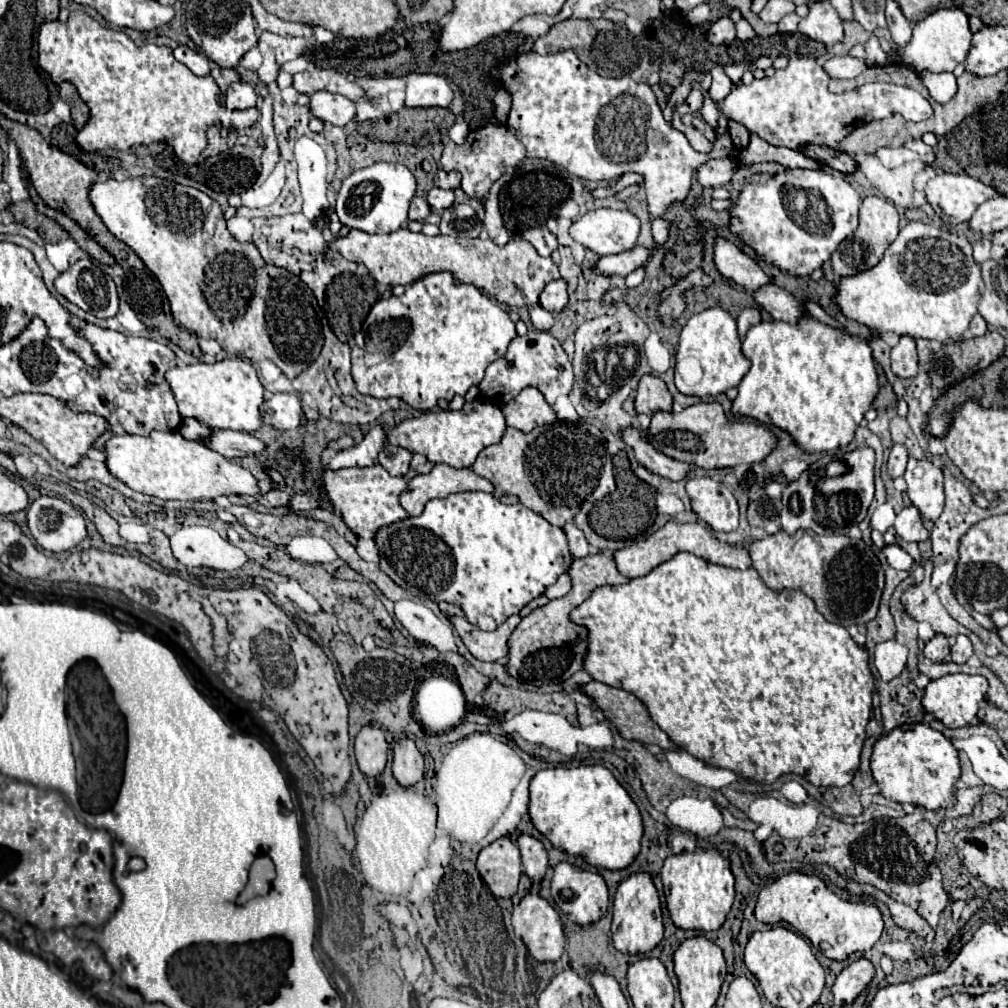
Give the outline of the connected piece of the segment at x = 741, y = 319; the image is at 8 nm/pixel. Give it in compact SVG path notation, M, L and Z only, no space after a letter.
M754 307L744 309L744 311L738 315L738 319L736 319L738 335L744 339L744 335L748 333L748 329L754 327L754 325L758 325L760 321L762 321L762 319L760 319L760 311L758 311L758 309L754 309Z

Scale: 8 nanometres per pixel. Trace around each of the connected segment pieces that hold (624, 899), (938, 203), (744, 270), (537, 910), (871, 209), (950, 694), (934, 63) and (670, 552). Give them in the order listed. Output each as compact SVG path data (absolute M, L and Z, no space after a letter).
M634 873L626 881L620 883L616 895L614 895L614 917L612 917L612 945L622 955L638 955L652 951L664 935L664 923L662 923L662 909L658 891L652 883L652 877L648 873Z
M938 173L928 181L924 195L942 221L958 225L970 221L976 207L996 197L996 191L966 173Z
M718 237L714 247L714 263L718 271L744 287L746 291L756 291L770 283L770 277L760 269L760 265L744 255L734 243Z
M528 893L512 913L516 937L524 941L528 953L538 963L558 961L564 953L562 923L552 905L536 893Z
M876 195L864 199L864 203L862 203L862 207L860 207L860 217L858 217L858 219L860 219L860 225L858 225L856 233L854 233L852 237L844 239L844 241L838 245L836 253L834 253L832 259L830 259L830 261L832 261L832 267L834 267L834 273L838 273L838 275L842 275L842 277L856 275L856 273L860 273L860 271L866 271L866 269L874 267L874 265L882 259L884 251L890 247L890 243L896 239L896 235L898 235L898 231L900 231L900 229L898 229L900 217L898 217L896 207L890 205L888 201L884 201L882 197L876 197Z
M944 675L940 679L930 681L924 687L922 695L922 707L926 713L934 715L938 721L942 721L946 727L956 729L956 727L966 727L978 713L978 707L984 701L984 693L988 689L988 681L980 675Z
M936 9L914 25L912 41L904 47L904 65L908 65L916 73L954 71L958 63L964 63L970 49L970 39L972 31L968 25L968 15L962 13L962 9Z
M668 521L664 527L654 531L648 539L634 541L628 547L614 551L614 563L624 577L640 577L640 575L646 575L648 571L652 571L656 565L668 561L670 557L674 557L680 551L688 551L688 553L694 553L696 557L702 557L708 563L734 567L734 569L748 569L752 565L748 549L718 541L714 537L714 533L700 523L676 523L676 521Z

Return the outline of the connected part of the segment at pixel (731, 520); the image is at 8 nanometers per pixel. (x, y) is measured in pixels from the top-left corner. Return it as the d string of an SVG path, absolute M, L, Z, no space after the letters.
M694 477L686 481L686 493L692 511L714 531L734 531L738 527L738 503L728 487L710 477Z

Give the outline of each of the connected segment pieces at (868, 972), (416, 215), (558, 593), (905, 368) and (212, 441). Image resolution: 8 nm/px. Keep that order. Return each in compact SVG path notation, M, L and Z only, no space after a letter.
M858 959L850 963L834 981L832 995L836 1005L852 1005L854 999L870 985L874 979L874 965L868 959Z
M414 197L408 211L408 221L424 221L430 215L430 205L422 197Z
M564 573L564 575L558 577L558 581L556 581L554 585L550 585L550 587L546 589L544 595L546 595L548 599L558 599L558 597L564 597L568 591L570 591L570 577L568 577L568 573Z
M900 337L898 345L890 353L892 373L898 377L914 377L918 373L918 353L914 337Z
M214 429L204 441L208 449L232 459L232 457L244 457L244 455L260 455L264 451L264 443L248 433L240 431L222 431Z

